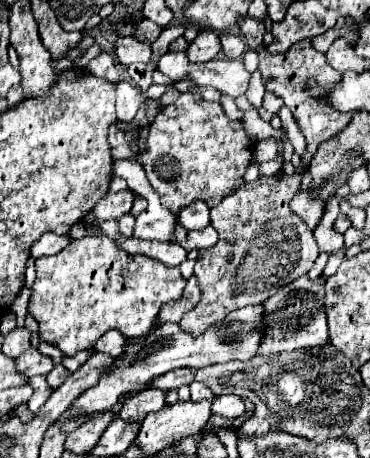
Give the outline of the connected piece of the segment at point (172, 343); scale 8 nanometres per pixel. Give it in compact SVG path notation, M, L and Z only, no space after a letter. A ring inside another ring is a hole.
M244 307L238 309L222 323L212 325L202 337L192 337L184 331L180 331L178 325L164 323L164 329L158 329L144 345L128 345L126 353L116 359L116 369L110 375L104 375L100 383L92 389L88 389L84 395L80 395L72 403L72 413L96 413L106 411L112 407L124 393L130 391L144 391L148 381L152 377L164 375L170 369L176 367L206 367L214 363L226 363L232 359L248 361L256 357L256 351L264 339L264 307Z

